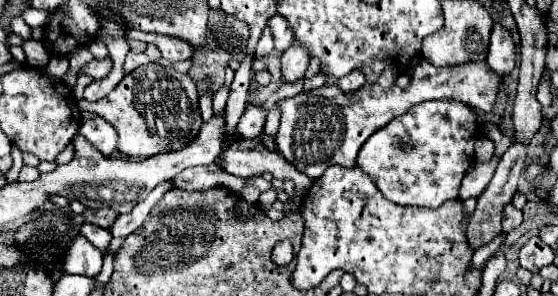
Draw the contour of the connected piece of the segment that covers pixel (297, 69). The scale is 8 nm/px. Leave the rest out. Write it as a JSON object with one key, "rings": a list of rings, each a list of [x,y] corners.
{"rings":[[[290,46],[282,54],[282,82],[284,84],[294,84],[304,78],[304,72],[308,68],[310,56],[304,46]]]}

